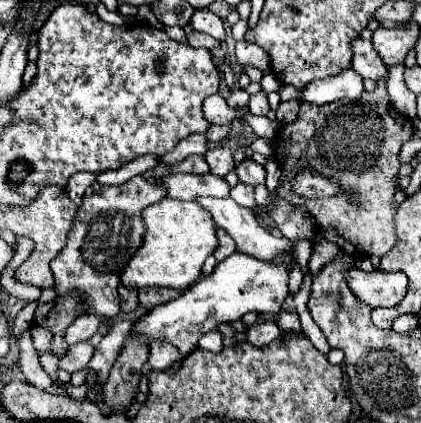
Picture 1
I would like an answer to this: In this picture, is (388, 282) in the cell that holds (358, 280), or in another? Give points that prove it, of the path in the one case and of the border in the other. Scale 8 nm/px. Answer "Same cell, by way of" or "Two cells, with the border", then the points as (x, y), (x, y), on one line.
Same cell, by way of (373, 284)

